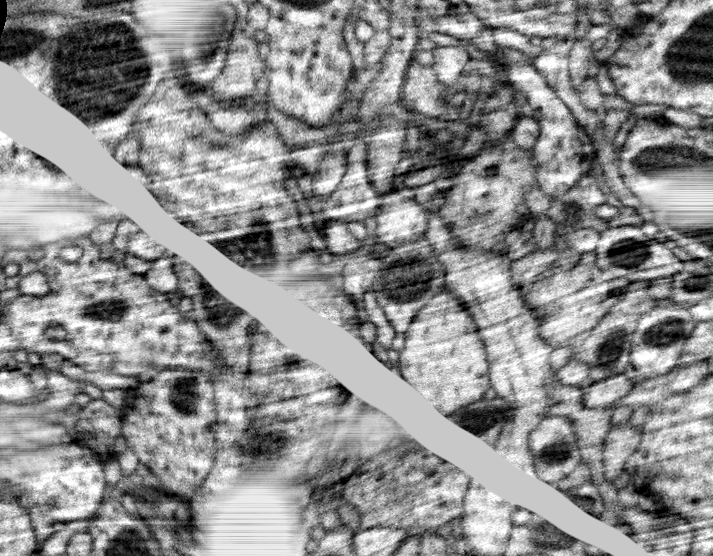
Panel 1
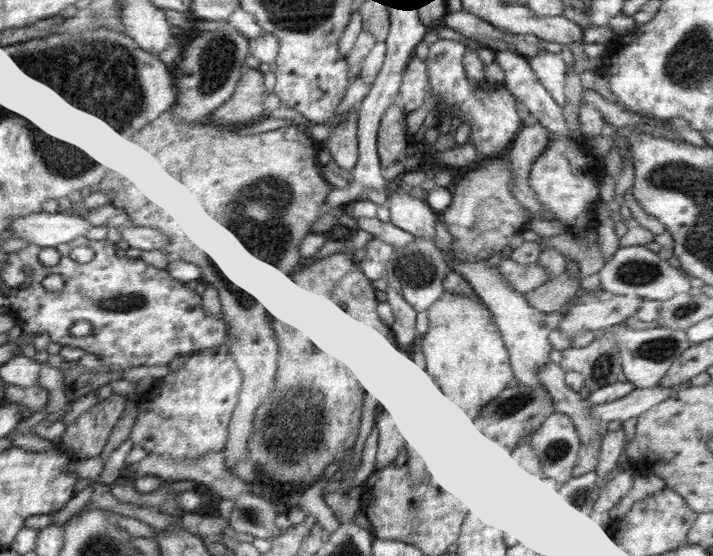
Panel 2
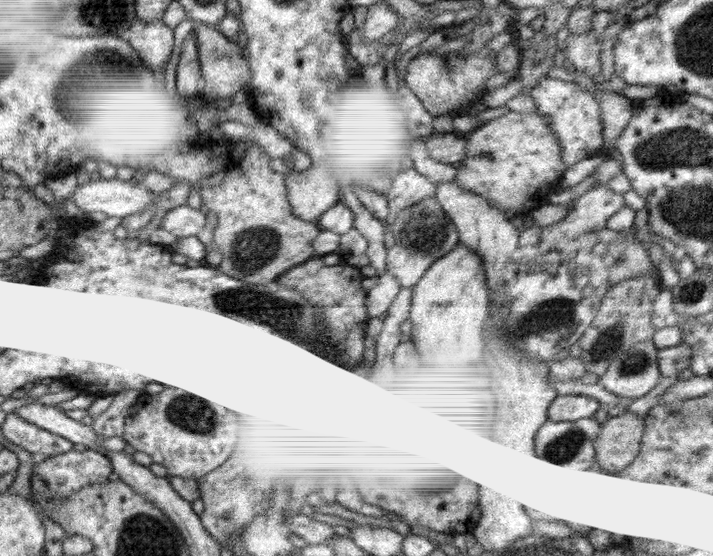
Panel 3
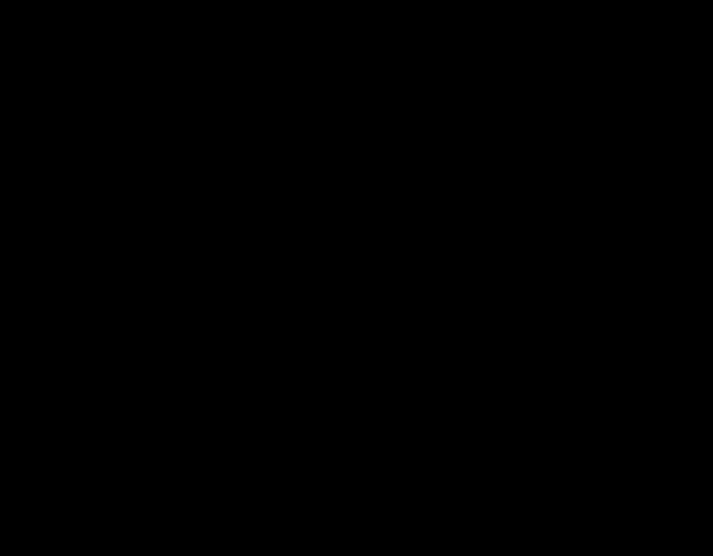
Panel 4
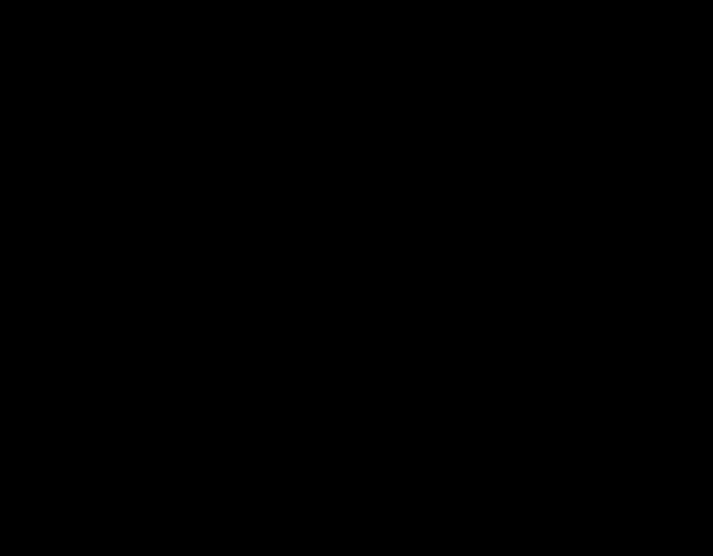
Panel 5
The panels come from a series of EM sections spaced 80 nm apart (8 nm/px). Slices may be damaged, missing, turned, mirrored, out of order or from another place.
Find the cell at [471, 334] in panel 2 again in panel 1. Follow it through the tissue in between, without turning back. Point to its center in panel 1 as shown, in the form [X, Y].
[441, 365]

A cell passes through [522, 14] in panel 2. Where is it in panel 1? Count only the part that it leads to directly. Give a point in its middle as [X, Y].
[533, 22]

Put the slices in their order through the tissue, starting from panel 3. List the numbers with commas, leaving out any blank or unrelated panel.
3, 1, 2

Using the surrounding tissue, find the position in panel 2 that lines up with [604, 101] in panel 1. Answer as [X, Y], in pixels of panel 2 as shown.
[604, 112]

